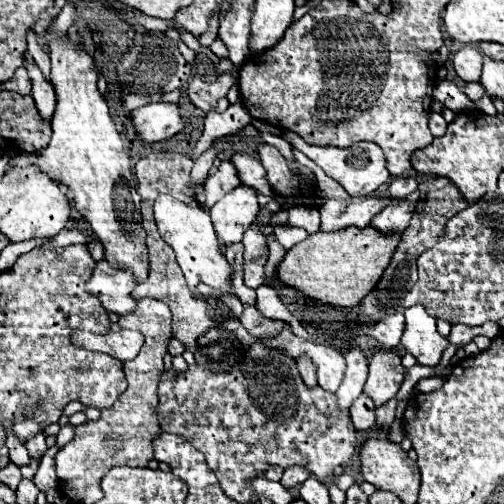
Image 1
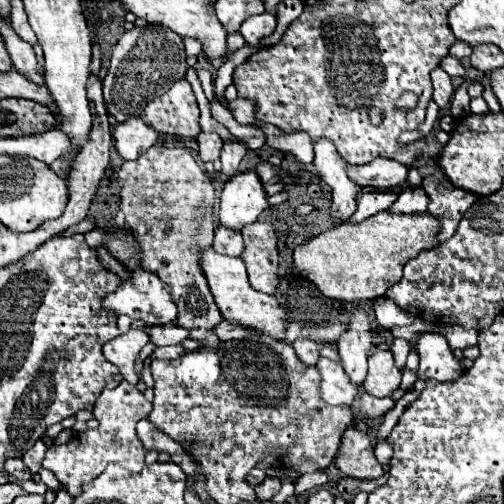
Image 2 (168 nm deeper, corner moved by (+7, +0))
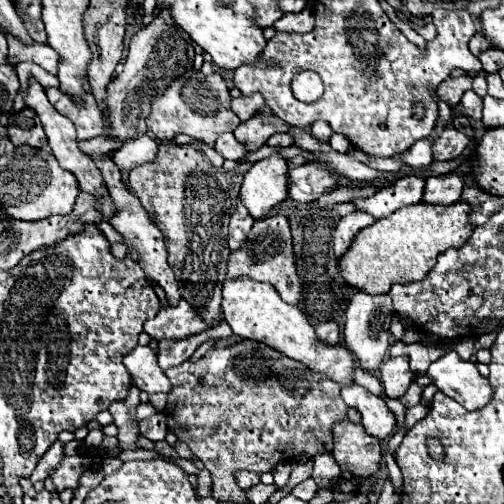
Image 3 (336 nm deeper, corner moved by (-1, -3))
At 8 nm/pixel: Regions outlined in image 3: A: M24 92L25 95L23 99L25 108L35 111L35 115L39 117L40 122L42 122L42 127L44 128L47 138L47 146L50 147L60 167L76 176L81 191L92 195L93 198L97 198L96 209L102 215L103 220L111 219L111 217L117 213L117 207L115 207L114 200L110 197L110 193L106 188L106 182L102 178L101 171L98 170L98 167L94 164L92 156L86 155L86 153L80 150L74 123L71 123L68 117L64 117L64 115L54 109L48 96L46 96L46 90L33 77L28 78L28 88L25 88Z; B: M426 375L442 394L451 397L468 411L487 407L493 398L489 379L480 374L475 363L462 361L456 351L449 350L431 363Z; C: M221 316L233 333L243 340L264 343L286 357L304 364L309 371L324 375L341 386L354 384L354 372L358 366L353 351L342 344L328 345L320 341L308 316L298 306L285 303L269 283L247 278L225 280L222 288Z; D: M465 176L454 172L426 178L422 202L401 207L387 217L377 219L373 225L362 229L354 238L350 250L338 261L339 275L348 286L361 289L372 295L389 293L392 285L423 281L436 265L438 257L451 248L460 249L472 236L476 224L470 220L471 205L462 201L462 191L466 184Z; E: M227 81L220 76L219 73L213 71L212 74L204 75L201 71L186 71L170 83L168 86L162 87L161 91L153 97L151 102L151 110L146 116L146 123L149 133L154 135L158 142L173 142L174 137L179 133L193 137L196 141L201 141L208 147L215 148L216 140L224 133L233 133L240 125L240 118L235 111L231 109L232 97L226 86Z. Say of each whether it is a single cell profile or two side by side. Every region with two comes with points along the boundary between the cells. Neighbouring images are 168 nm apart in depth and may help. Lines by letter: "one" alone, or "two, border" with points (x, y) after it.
A: one
B: one
C: one
D: two, border (460, 200), (446, 205), (422, 202)
E: one

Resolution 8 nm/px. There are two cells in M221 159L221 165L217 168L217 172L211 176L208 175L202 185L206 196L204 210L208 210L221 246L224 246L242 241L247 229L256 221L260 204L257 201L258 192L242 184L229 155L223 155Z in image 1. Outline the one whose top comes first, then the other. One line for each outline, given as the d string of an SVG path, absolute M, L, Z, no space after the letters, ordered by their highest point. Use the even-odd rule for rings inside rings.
M223 155L221 159L217 172L211 176L208 175L205 183L202 184L206 196L204 210L210 210L218 200L242 183L229 155Z
M241 183L240 186L231 190L231 192L223 196L221 200L218 200L218 202L208 210L221 246L241 242L247 229L251 227L251 224L255 223L260 210L257 195L258 192L256 192L255 189Z

